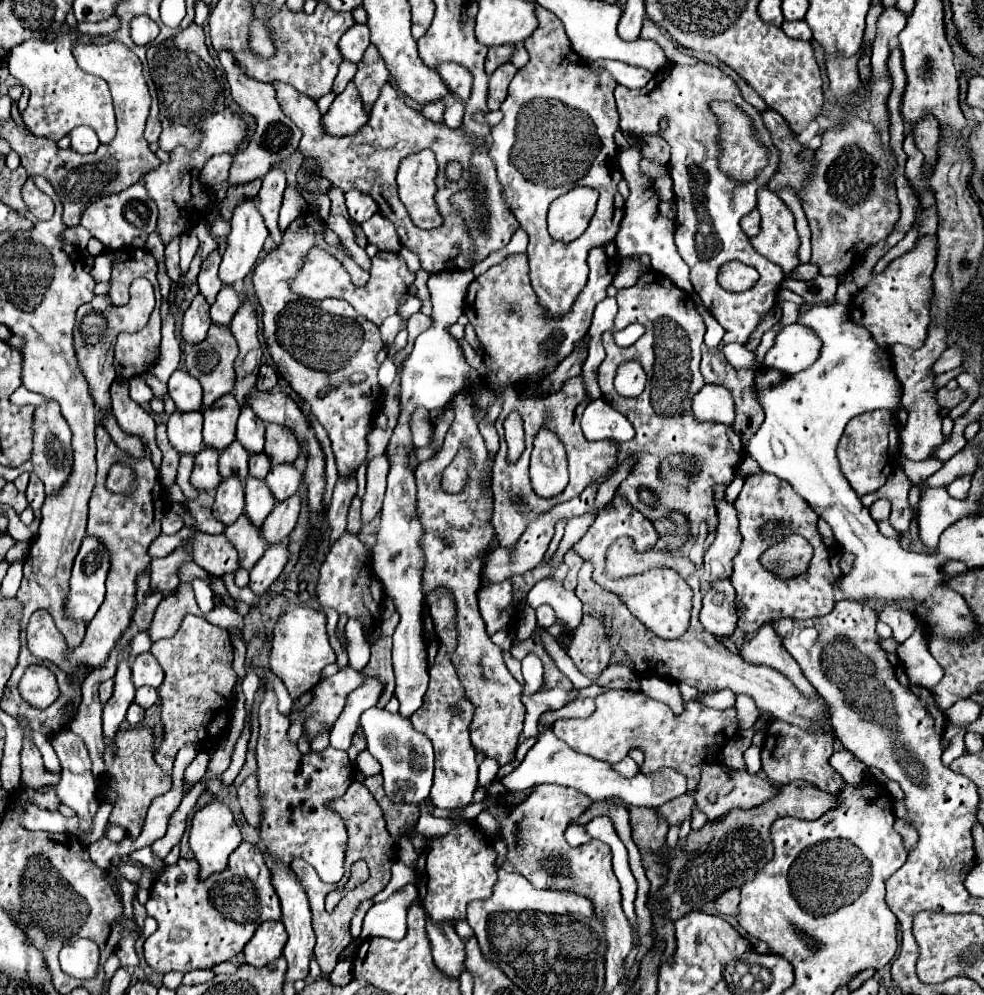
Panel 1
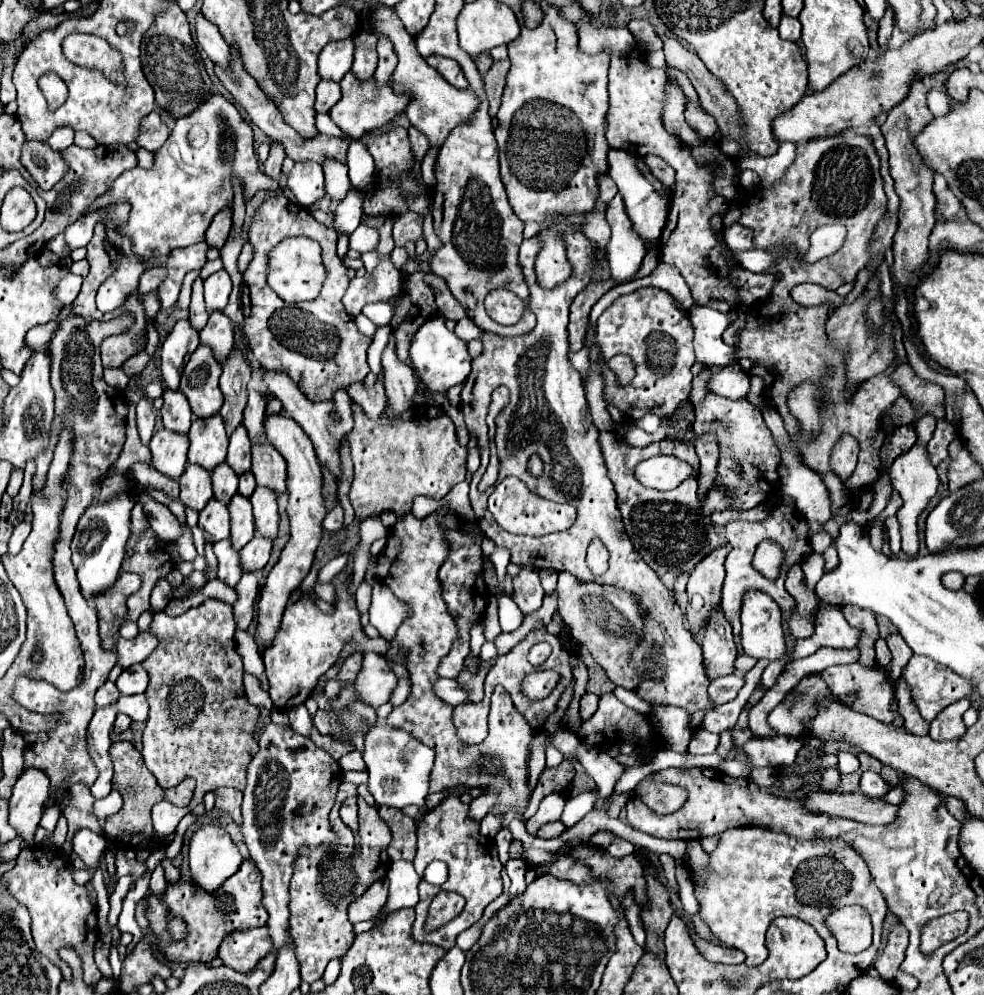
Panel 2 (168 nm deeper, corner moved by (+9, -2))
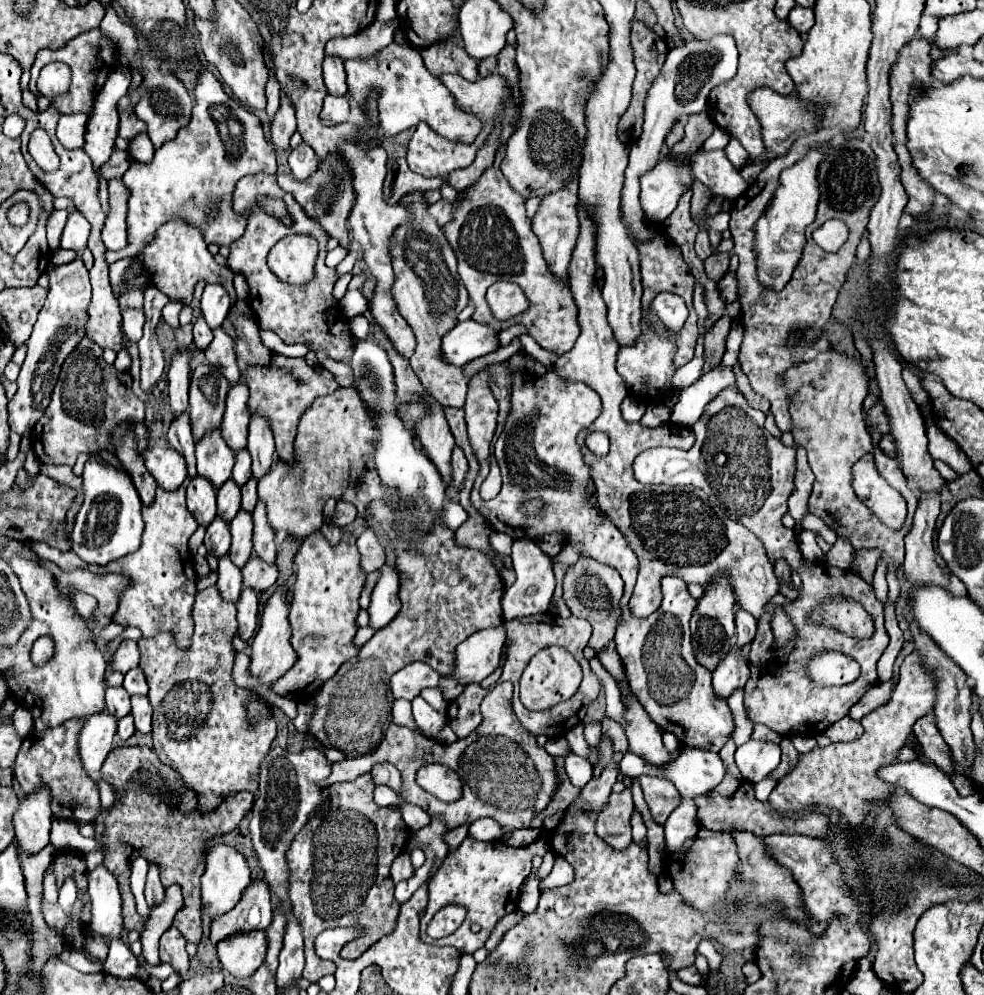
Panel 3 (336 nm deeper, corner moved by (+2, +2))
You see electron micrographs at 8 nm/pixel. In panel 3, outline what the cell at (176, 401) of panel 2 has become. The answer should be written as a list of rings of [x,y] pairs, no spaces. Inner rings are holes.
[[[181,413],[181,417],[177,417],[177,421],[171,421],[167,439],[169,439],[169,445],[187,459],[189,477],[197,475],[197,471],[195,471],[195,441],[193,441],[187,413]]]

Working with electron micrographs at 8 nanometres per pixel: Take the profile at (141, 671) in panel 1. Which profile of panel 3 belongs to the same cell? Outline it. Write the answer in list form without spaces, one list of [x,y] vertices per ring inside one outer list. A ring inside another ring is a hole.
[[[141,667],[131,669],[131,671],[125,675],[123,687],[127,689],[129,695],[147,695],[149,685],[147,685],[147,681],[145,681],[145,673],[141,673]]]

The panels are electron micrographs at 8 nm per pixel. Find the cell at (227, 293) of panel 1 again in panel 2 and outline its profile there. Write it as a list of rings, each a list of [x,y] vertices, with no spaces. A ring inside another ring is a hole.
[[[212,313],[206,327],[200,333],[200,345],[212,349],[216,361],[224,363],[234,349],[234,331],[230,319],[224,313]]]

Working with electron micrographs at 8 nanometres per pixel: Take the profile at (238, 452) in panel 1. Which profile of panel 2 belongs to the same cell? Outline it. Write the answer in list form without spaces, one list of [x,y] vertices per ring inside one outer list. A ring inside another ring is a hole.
[[[226,463],[218,465],[218,469],[214,469],[212,473],[214,499],[228,505],[230,499],[236,495],[236,489],[238,489],[238,475]]]

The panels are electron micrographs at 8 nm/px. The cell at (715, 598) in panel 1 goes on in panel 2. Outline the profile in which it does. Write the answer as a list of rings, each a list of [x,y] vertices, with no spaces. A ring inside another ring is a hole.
[[[714,611],[710,615],[706,637],[702,643],[704,651],[704,667],[706,677],[710,681],[734,673],[734,661],[736,661],[736,645],[732,641],[732,629],[730,623],[722,617],[722,611]]]

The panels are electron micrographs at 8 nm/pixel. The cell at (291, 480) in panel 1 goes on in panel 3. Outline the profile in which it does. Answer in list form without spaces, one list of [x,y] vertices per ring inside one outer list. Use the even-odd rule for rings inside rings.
[[[257,501],[253,509],[253,551],[267,563],[275,563],[275,533],[269,529],[269,521],[265,517],[265,503]]]

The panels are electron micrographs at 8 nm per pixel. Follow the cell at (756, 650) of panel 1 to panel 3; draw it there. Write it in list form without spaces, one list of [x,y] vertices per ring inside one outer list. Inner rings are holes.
[[[579,211],[579,221],[581,221],[581,233],[579,233],[577,247],[575,247],[575,253],[573,253],[573,259],[569,265],[569,275],[571,275],[571,293],[573,293],[573,299],[579,309],[577,321],[581,327],[581,335],[579,335],[575,347],[569,353],[559,357],[559,361],[555,363],[555,369],[565,379],[583,381],[585,385],[589,385],[593,391],[597,391],[597,395],[601,397],[601,403],[603,403],[601,415],[591,425],[591,432],[601,431],[601,433],[609,435],[609,441],[611,441],[609,453],[605,457],[597,457],[595,453],[589,453],[589,449],[585,446],[585,438],[590,430],[581,431],[577,436],[577,443],[583,457],[585,457],[585,463],[591,467],[595,489],[599,489],[599,493],[595,495],[599,507],[611,517],[611,521],[615,519],[617,529],[623,533],[629,547],[639,557],[639,579],[637,579],[629,607],[637,617],[647,617],[647,605],[639,605],[639,599],[643,593],[649,595],[649,591],[651,591],[649,587],[653,587],[653,591],[655,591],[655,587],[659,585],[659,579],[665,575],[675,575],[679,579],[683,579],[685,583],[709,583],[717,571],[727,569],[731,575],[731,585],[735,589],[739,607],[759,619],[767,611],[767,603],[771,601],[771,597],[779,591],[779,581],[773,575],[773,565],[769,565],[769,557],[765,557],[765,547],[761,545],[761,541],[757,541],[757,537],[753,537],[753,533],[749,533],[749,529],[745,529],[743,525],[737,525],[735,521],[725,517],[723,509],[717,509],[715,505],[711,505],[709,497],[705,497],[705,493],[701,489],[691,486],[645,487],[645,485],[639,485],[639,481],[635,481],[635,477],[633,477],[631,465],[633,465],[633,459],[641,451],[653,449],[659,445],[677,447],[677,449],[691,449],[695,443],[695,433],[689,427],[679,427],[673,423],[649,429],[649,427],[643,427],[641,423],[629,423],[621,417],[621,401],[627,397],[627,389],[625,389],[623,379],[615,371],[615,359],[617,359],[619,345],[613,337],[613,329],[609,329],[607,309],[605,309],[605,301],[601,297],[601,291],[597,289],[597,285],[593,281],[595,269],[597,269],[595,257],[593,257],[593,231],[595,229],[593,229],[593,223],[581,211]]]

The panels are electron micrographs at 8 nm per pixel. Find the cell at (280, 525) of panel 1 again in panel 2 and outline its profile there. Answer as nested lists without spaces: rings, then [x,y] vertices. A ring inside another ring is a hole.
[[[258,533],[252,537],[252,541],[240,551],[240,567],[244,573],[248,571],[262,571],[270,559],[272,541],[266,541],[264,537],[258,537]]]

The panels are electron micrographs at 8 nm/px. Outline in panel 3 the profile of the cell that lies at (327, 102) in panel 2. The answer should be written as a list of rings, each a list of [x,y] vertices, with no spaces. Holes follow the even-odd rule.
[[[327,95],[321,111],[321,119],[325,125],[337,125],[347,121],[349,117],[349,101],[347,97],[337,97],[337,95]]]

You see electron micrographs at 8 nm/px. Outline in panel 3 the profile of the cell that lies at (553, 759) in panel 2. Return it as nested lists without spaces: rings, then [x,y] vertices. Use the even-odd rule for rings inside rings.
[[[569,755],[565,759],[565,771],[567,771],[567,775],[569,775],[569,779],[575,787],[583,787],[591,779],[593,765],[589,761],[585,761],[583,757],[579,757],[579,755]]]

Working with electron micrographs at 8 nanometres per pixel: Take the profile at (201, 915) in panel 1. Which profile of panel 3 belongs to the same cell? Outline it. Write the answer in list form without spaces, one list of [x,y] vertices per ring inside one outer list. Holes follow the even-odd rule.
[[[253,879],[245,889],[241,901],[225,915],[213,917],[211,921],[211,943],[217,945],[225,937],[261,929],[265,931],[273,921],[273,905],[269,887],[263,879]]]

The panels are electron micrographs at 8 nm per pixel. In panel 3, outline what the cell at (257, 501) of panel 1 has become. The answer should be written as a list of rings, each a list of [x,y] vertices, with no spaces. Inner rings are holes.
[[[245,509],[237,513],[237,517],[231,521],[231,549],[229,557],[237,567],[243,567],[245,561],[253,553],[253,515]]]

